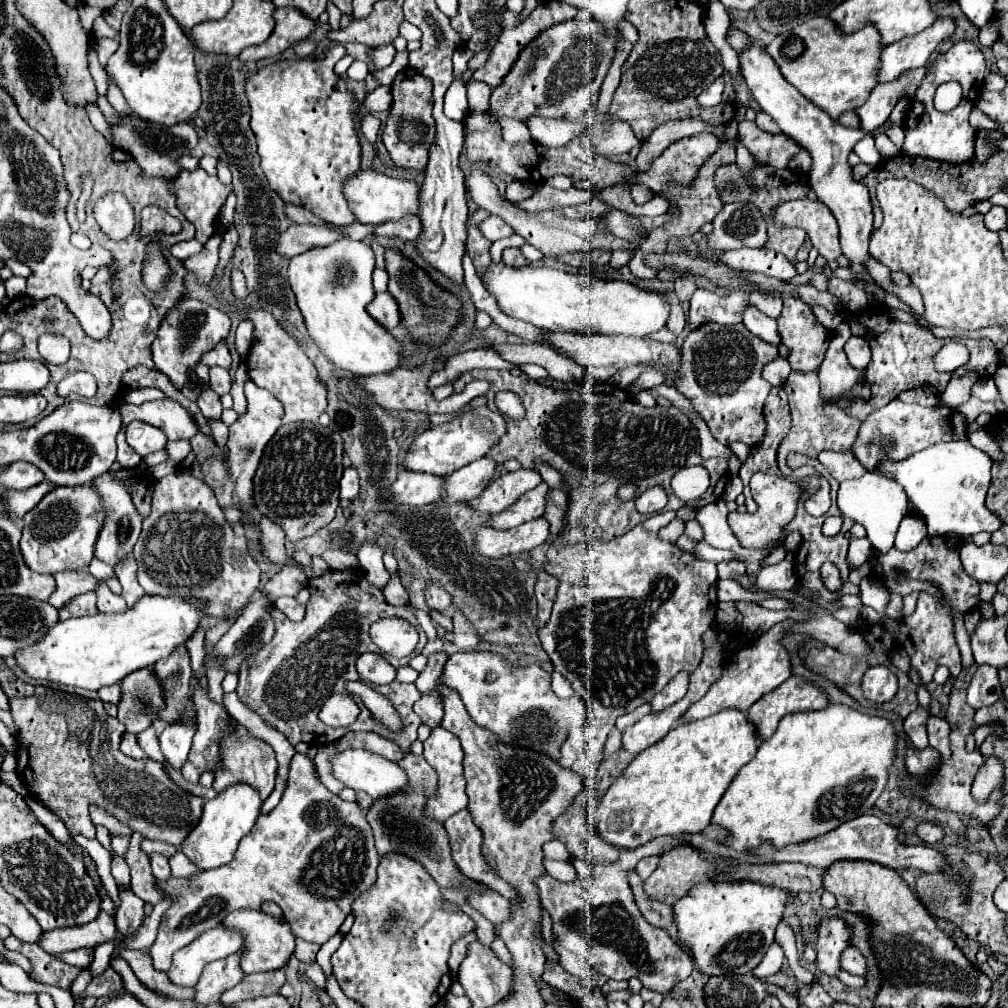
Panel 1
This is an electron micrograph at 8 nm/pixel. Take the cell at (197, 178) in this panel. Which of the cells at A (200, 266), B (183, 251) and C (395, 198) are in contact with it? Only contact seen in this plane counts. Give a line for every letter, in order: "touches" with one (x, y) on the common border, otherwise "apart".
A: touches (210, 236)
B: touches (199, 241)
C: apart

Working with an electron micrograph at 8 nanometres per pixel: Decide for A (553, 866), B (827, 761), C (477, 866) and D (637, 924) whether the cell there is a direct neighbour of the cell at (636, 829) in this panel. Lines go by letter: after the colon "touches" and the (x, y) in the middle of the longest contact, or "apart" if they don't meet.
A: apart
B: touches (733, 781)
C: apart
D: touches (649, 841)

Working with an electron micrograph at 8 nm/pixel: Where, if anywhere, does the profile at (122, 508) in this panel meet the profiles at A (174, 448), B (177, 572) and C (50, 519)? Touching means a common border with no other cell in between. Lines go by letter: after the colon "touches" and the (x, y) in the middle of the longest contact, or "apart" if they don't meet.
A: apart
B: touches (138, 536)
C: touches (103, 512)

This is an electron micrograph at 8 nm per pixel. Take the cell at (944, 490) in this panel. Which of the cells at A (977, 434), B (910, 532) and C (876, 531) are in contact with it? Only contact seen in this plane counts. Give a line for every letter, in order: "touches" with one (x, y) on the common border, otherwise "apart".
A: touches (978, 448)
B: touches (923, 520)
C: touches (894, 481)

